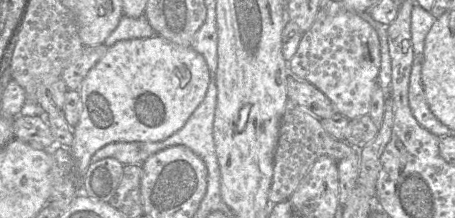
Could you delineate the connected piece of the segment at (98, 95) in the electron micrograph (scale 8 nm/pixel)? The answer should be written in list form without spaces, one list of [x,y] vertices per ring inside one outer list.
[[[160,35],[121,40],[90,69],[78,90],[82,109],[73,128],[70,152],[82,180],[96,151],[114,142],[163,141],[179,129],[200,105],[210,81],[204,57]]]

